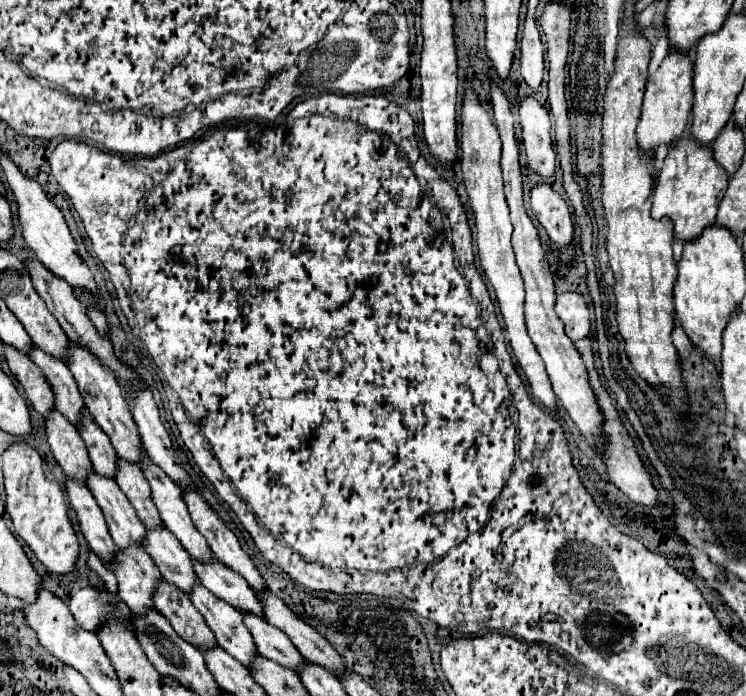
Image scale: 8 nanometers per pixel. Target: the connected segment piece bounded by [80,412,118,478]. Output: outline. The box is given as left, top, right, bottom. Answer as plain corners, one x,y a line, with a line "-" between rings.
86,412
86,420
82,420
82,422
86,424
86,432
80,432
80,434
88,448
94,472
100,476
106,476
106,478
114,478
116,468
118,468
118,458
110,444
110,438
102,430
96,428
96,424
94,424
94,420
90,420
88,412

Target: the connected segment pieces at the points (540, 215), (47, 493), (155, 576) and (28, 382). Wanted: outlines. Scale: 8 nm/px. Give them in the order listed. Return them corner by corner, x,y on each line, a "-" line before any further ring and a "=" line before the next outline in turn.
536,184
530,190
530,208
540,222
540,226
548,232
550,240
564,248
572,242
574,226
568,204
550,184
=
12,444
4,456
4,484
6,484
6,512
12,518
14,532
30,546
36,558
58,574
74,570
80,554
80,542
68,516
64,492
56,478
48,472
42,456
28,444
=
128,548
128,552
118,552
118,560
122,560
122,568
116,572
120,584
118,598
134,616
146,616
148,610
156,610
152,598
162,574
150,556
140,548
=
4,346
4,356
12,374
22,384
34,410
46,418
54,410
54,394
46,374
28,356
22,356
22,352
14,352
14,348

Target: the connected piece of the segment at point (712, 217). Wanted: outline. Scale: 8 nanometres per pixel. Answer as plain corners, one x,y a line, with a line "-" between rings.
680,138
666,154
662,172
654,186
654,206
652,206
652,218
670,218
674,224
674,238
688,242
700,236
702,230
706,230
710,224
716,222
716,210
718,204
726,192
728,176
722,172
722,168
714,162
712,150
702,148
694,144
694,140

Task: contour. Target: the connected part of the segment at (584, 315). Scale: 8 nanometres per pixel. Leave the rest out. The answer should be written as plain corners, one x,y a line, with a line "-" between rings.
564,292
556,298
556,314
564,322
566,336
570,340
582,340
590,332
590,312
580,294

